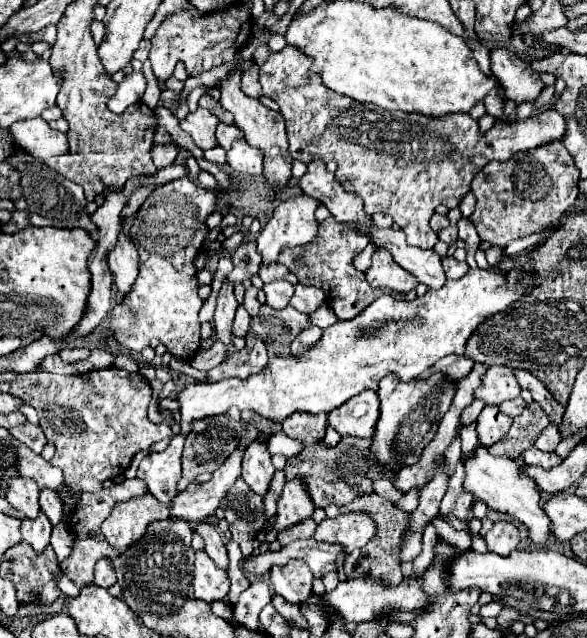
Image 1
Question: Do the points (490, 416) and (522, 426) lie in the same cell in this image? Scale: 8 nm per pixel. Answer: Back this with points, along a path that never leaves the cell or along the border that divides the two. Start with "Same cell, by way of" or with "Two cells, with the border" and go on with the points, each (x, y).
Two cells, with the border (489, 448), (491, 445), (497, 443), (497, 441), (500, 441), (509, 432), (509, 429), (513, 424), (513, 418)

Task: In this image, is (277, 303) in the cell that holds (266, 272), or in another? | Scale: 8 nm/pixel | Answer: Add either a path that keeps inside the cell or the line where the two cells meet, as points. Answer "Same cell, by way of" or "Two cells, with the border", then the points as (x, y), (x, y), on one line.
Two cells, with the border (265, 284), (272, 283), (276, 280), (285, 280), (289, 283), (292, 283), (294, 286)

